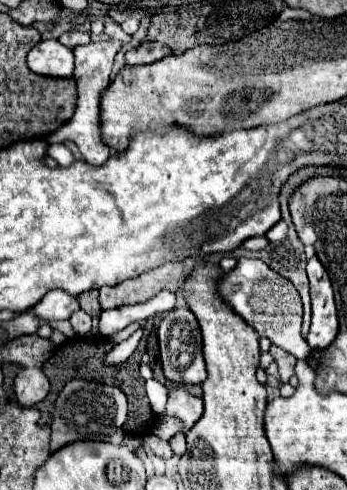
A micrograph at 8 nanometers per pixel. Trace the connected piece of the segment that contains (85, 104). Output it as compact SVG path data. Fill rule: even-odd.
M111 39L105 42L89 42L87 46L77 46L73 50L75 54L73 80L77 84L77 94L79 94L77 110L73 118L67 124L63 124L63 128L57 128L51 136L47 136L47 142L59 142L59 144L65 140L75 142L85 162L89 162L91 166L101 166L109 158L109 146L105 146L99 136L99 96L111 82L111 68L113 68L115 55L121 47L121 41Z

